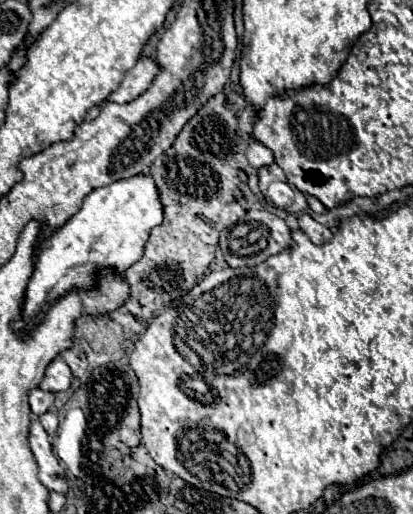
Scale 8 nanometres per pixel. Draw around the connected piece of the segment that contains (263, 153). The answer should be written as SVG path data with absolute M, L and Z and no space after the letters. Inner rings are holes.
M250 142L250 144L248 144L248 148L246 148L246 158L248 158L248 162L250 162L254 168L262 168L262 166L268 166L268 164L274 162L272 152L270 152L266 146L262 146L260 142Z

